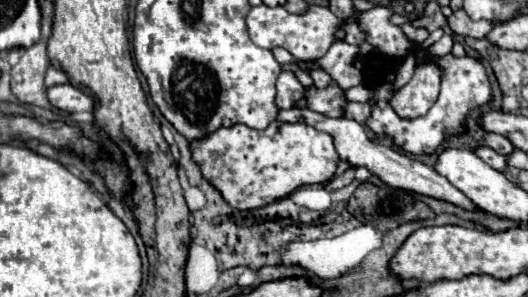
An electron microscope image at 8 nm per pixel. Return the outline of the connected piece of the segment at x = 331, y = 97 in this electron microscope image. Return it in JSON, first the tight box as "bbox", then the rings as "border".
{"bbox":[304,82,348,118],"border":[[[332,82],[324,90],[308,86],[304,98],[306,98],[308,108],[312,108],[314,112],[320,112],[324,116],[332,116],[332,118],[342,118],[346,112],[346,104],[348,104],[346,92],[336,82]]]}

